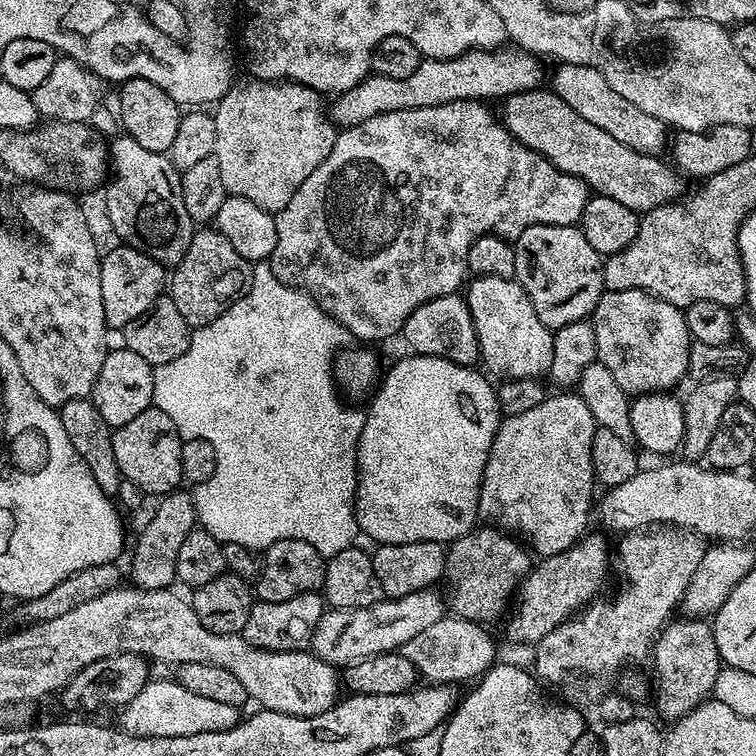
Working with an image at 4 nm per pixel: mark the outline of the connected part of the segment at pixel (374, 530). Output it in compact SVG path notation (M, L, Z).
M408 354L405 360L400 360L384 376L372 405L366 408L362 434L356 451L356 526L361 533L364 532L370 539L376 540L377 545L405 544L406 542L418 542L419 540L438 540L451 542L463 536L465 531L471 529L478 520L476 497L478 495L478 481L484 474L484 467L488 461L488 455L492 449L492 443L496 437L496 431L500 428L502 413L497 389L492 388L493 381L483 371L475 372L475 367L466 364L455 364L449 360L443 360L437 356L418 356Z

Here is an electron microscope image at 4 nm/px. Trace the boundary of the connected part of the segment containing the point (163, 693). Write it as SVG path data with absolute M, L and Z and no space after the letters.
M153 679L139 692L130 703L123 705L124 724L123 731L130 736L185 736L186 734L206 734L210 730L230 730L242 719L241 709L226 706L226 702L214 702L210 698L202 698L198 694L190 694L186 686L176 683L175 679Z

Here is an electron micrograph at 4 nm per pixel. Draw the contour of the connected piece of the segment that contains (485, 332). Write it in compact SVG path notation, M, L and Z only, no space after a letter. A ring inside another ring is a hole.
M476 276L473 281L472 285L467 285L466 299L478 338L480 360L485 364L483 367L493 377L500 376L501 381L547 377L550 361L554 359L553 329L546 327L542 318L538 318L526 290L522 290L514 278Z

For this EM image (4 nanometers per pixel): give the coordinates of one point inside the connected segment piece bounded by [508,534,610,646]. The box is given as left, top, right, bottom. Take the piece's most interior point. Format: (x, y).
(556, 590)

